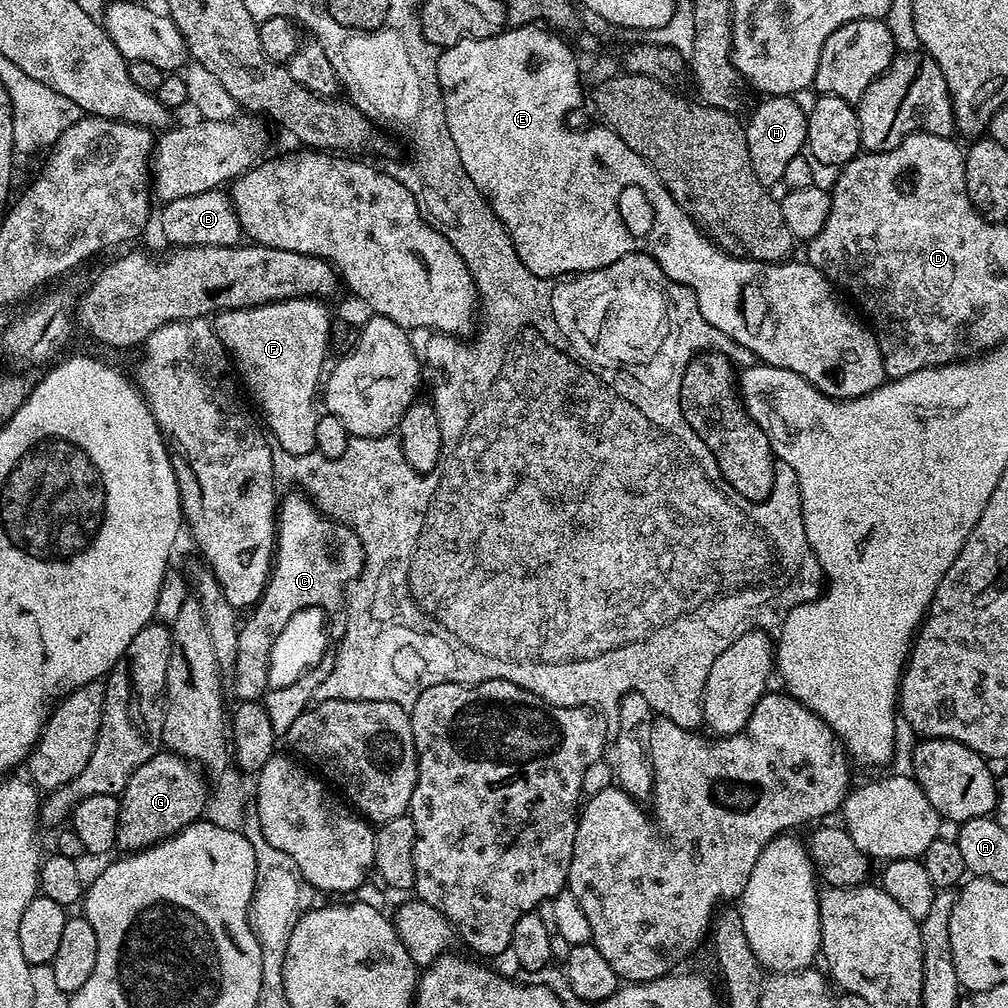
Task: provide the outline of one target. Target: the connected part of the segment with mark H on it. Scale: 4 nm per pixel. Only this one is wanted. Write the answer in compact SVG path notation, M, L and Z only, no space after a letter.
M768 96L752 112L752 117L746 120L744 133L746 142L750 146L750 166L754 166L754 174L758 182L766 186L779 185L786 174L786 166L795 156L801 155L805 151L808 143L808 112L800 109L799 99L792 96Z

